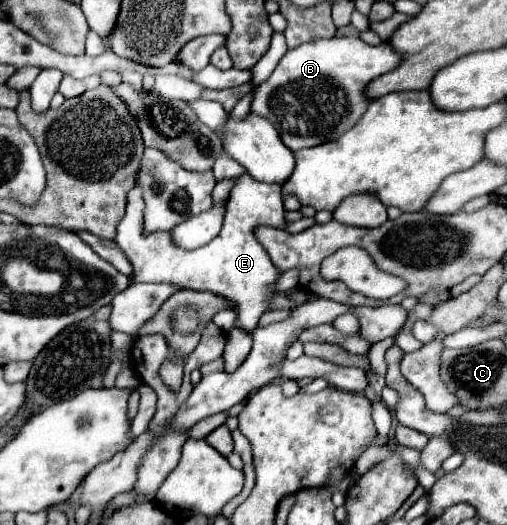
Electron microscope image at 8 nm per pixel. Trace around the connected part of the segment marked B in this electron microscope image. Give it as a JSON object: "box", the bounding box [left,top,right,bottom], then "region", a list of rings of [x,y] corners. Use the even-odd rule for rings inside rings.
{"box":[251,37,401,151],"region":[[[333,37],[303,43],[289,49],[275,71],[255,89],[251,113],[265,117],[275,125],[291,151],[315,147],[323,141],[335,141],[365,113],[369,101],[363,95],[365,85],[389,69],[395,69],[401,55],[391,45],[371,47],[359,37]]]}

